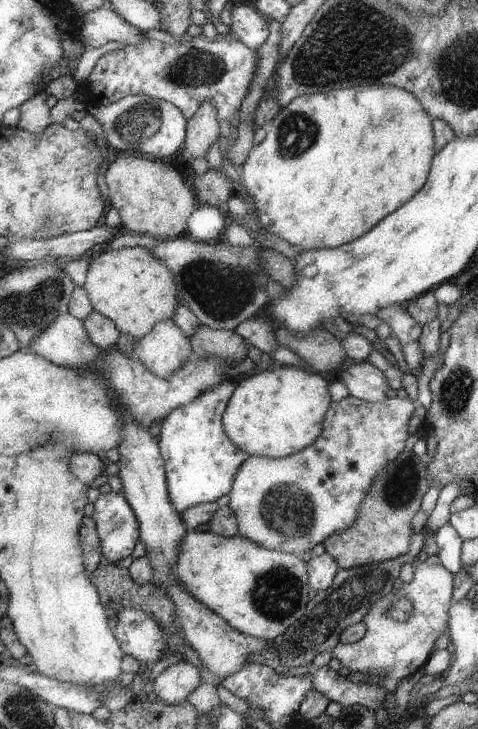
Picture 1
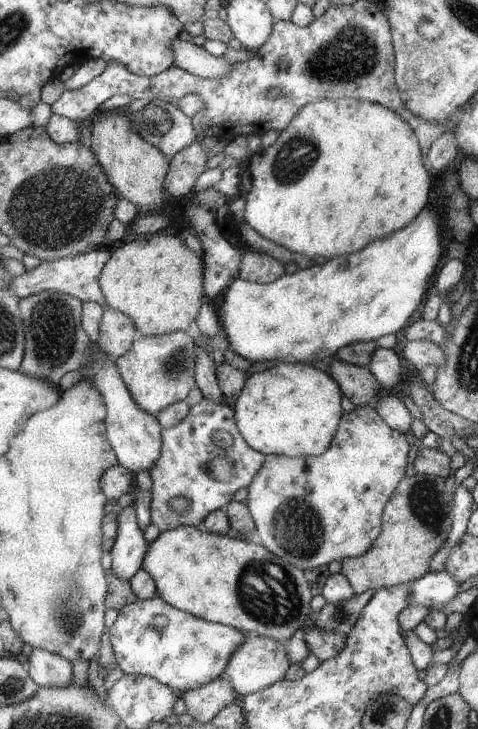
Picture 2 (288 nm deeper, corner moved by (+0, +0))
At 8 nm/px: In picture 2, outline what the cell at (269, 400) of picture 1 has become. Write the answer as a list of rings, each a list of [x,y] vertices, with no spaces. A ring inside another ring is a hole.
[[[273,364],[251,374],[233,402],[235,422],[245,442],[261,454],[289,458],[317,458],[329,450],[343,420],[341,386],[321,366]]]

